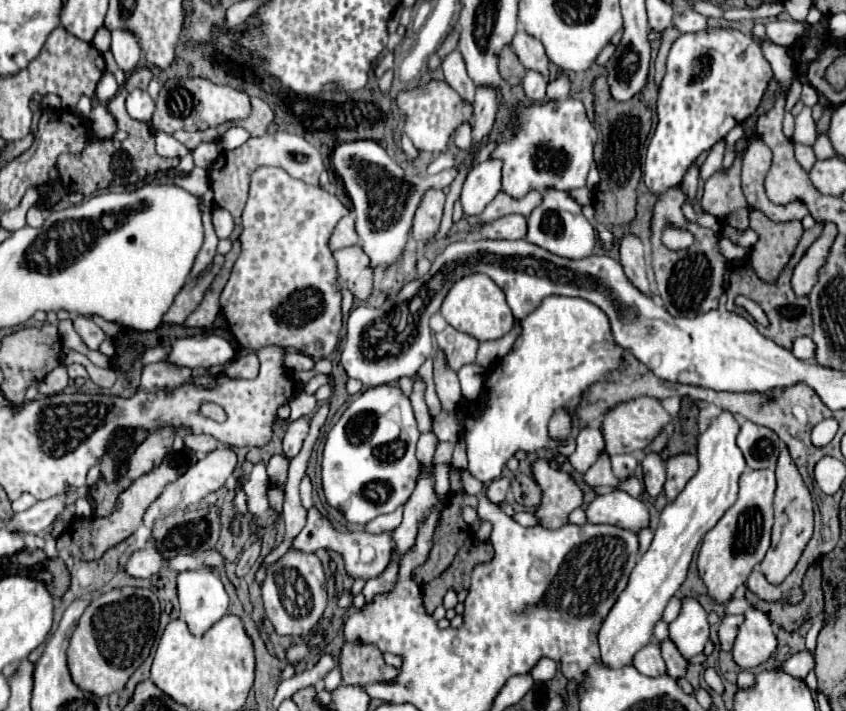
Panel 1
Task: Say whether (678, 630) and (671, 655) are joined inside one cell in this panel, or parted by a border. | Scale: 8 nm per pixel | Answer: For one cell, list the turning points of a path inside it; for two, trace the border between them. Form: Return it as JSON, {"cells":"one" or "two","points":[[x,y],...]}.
{"cells":"two","points":[[659,644],[665,638],[671,638],[679,649],[681,656],[689,661]]}

